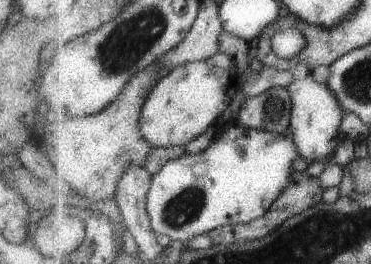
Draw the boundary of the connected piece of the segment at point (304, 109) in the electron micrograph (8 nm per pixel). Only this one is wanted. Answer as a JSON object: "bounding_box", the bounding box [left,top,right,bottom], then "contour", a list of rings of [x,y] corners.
{"bounding_box":[289,70,347,163],"contour":[[[308,70],[308,72],[301,79],[296,79],[289,87],[294,99],[290,129],[302,157],[312,163],[325,161],[336,154],[343,140],[341,125],[347,113],[331,86],[327,82],[320,83],[310,74],[312,71]]]}

